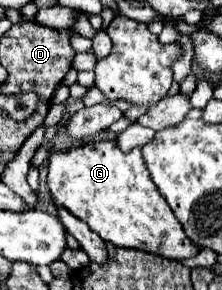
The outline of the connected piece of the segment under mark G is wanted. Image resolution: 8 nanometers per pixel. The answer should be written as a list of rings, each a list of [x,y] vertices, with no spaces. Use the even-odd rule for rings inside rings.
[[[93,141],[77,149],[71,149],[69,153],[55,153],[49,159],[47,185],[55,197],[55,205],[65,207],[69,213],[85,221],[89,229],[93,229],[101,239],[111,241],[117,247],[141,249],[141,251],[155,253],[165,259],[177,259],[177,261],[195,257],[201,251],[197,249],[197,245],[193,245],[193,241],[189,241],[189,237],[185,237],[181,223],[177,221],[177,217],[173,217],[173,211],[169,209],[161,193],[157,193],[157,187],[153,185],[153,179],[149,177],[149,171],[145,169],[145,159],[141,149],[121,153],[115,141]]]

